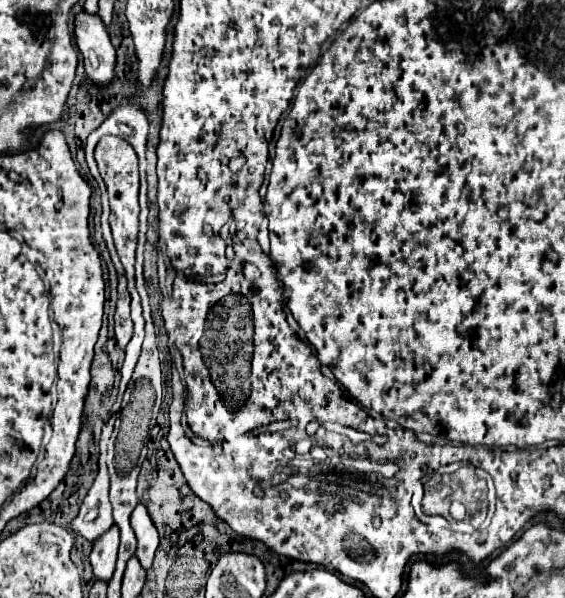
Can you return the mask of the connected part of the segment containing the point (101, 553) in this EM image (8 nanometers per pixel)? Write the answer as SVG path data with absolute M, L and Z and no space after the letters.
M111 527L105 531L95 543L91 551L91 565L93 565L93 575L97 579L109 581L113 571L115 571L115 561L117 561L117 549L119 549L119 527Z

